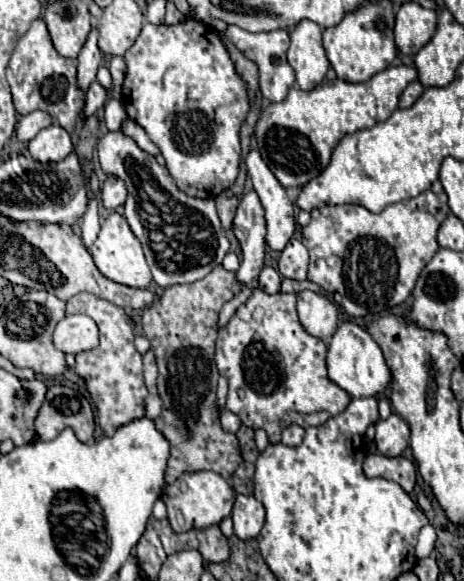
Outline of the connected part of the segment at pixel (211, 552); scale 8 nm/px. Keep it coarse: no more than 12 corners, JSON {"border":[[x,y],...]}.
{"border":[[153,519],[167,555],[197,549],[205,563],[229,557],[219,525],[175,533]]}

